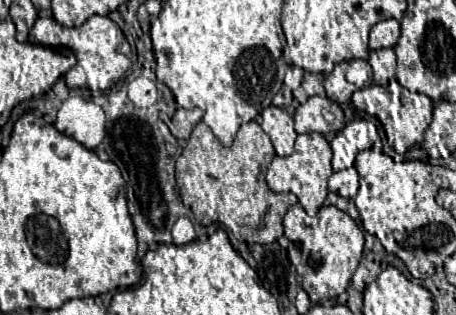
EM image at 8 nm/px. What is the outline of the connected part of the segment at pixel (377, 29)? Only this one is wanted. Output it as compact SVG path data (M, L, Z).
M385 19L373 25L369 35L369 49L381 49L381 47L393 47L399 39L399 21L397 19Z

